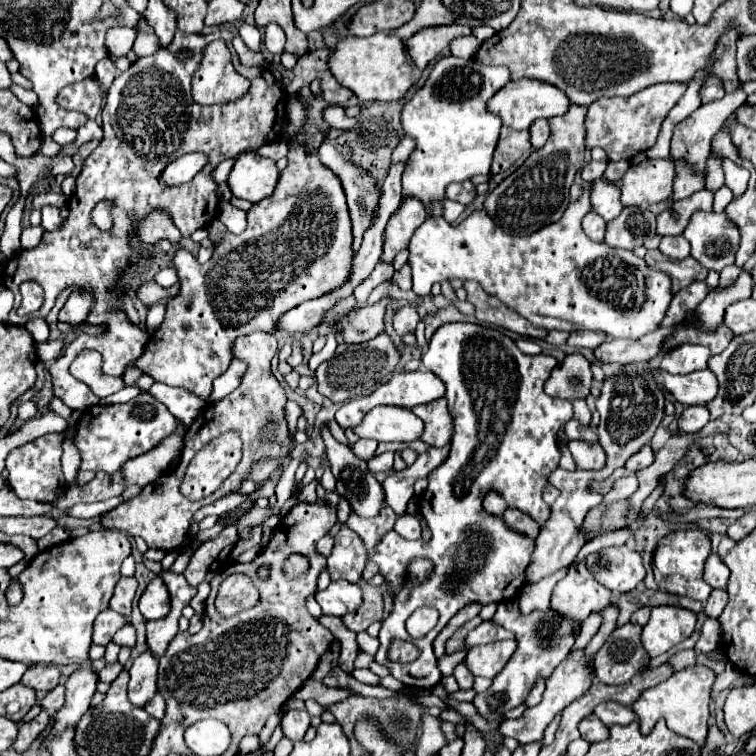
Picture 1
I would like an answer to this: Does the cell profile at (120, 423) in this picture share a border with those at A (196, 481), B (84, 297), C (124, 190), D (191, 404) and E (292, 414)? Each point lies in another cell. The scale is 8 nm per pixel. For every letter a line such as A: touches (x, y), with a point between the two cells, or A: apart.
A: apart
B: apart
C: touches (90, 407)
D: touches (167, 407)
E: apart

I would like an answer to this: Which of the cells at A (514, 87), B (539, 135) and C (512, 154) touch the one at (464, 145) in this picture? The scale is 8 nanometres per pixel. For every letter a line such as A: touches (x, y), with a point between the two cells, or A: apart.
A: touches (488, 101)
B: apart
C: touches (494, 149)

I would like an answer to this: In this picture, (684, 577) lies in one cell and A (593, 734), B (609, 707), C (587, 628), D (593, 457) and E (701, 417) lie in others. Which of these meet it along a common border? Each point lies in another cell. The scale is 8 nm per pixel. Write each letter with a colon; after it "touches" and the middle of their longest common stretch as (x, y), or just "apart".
A: apart
B: apart
C: apart
D: apart
E: apart

